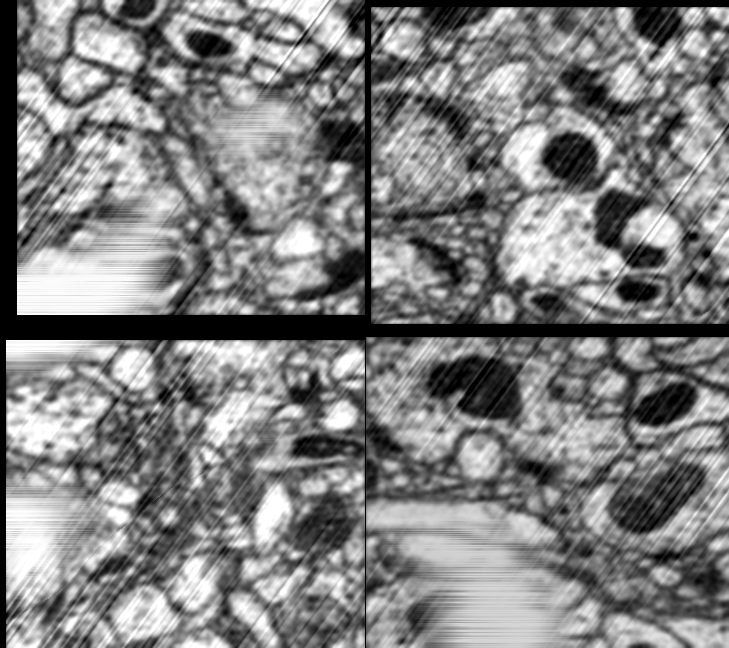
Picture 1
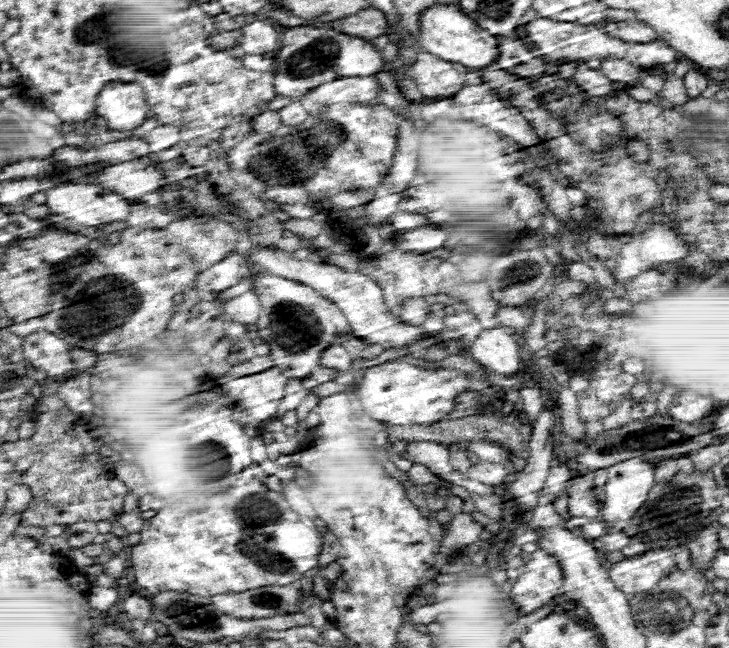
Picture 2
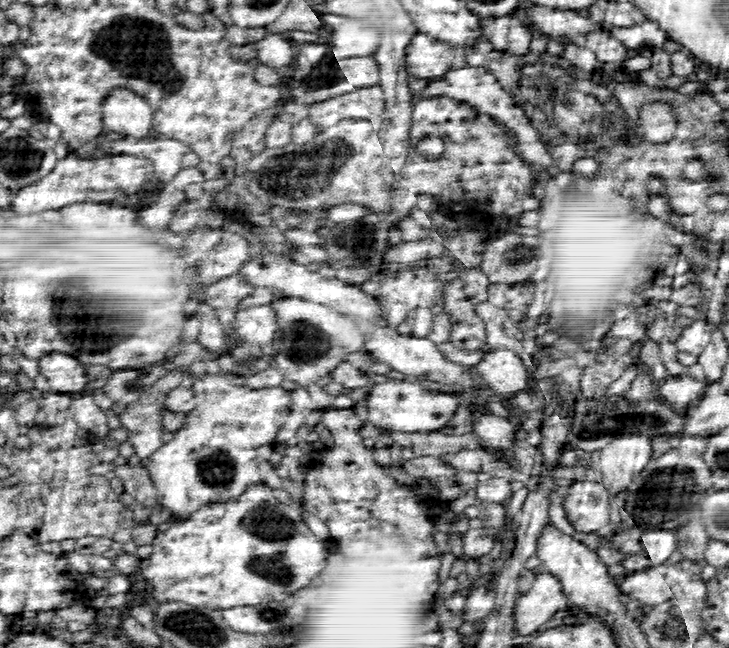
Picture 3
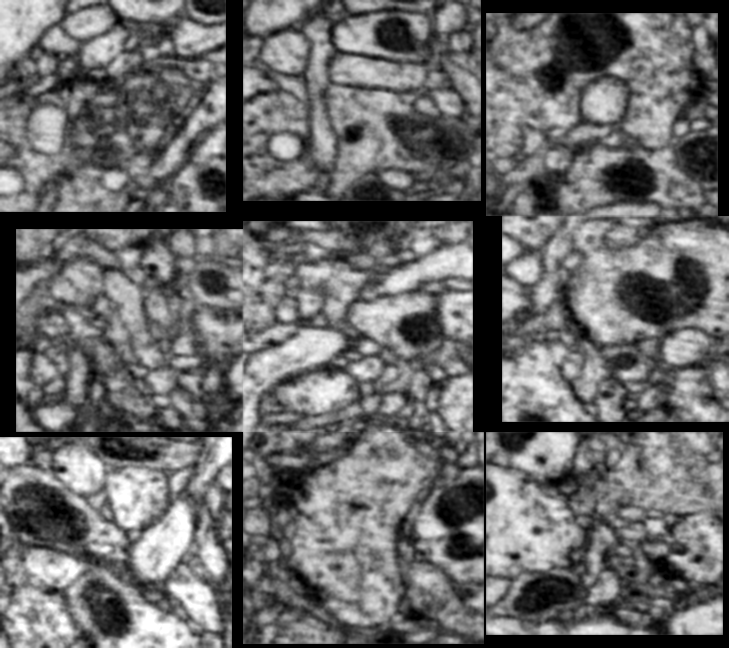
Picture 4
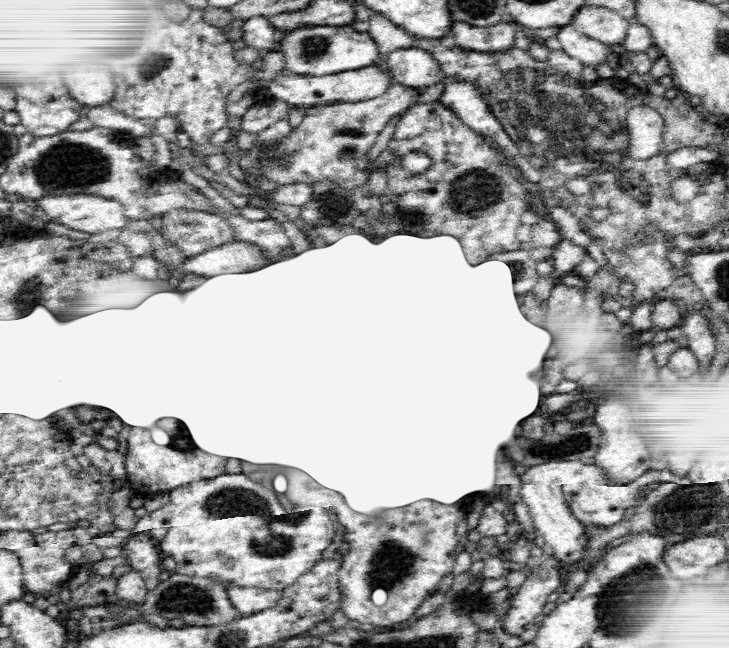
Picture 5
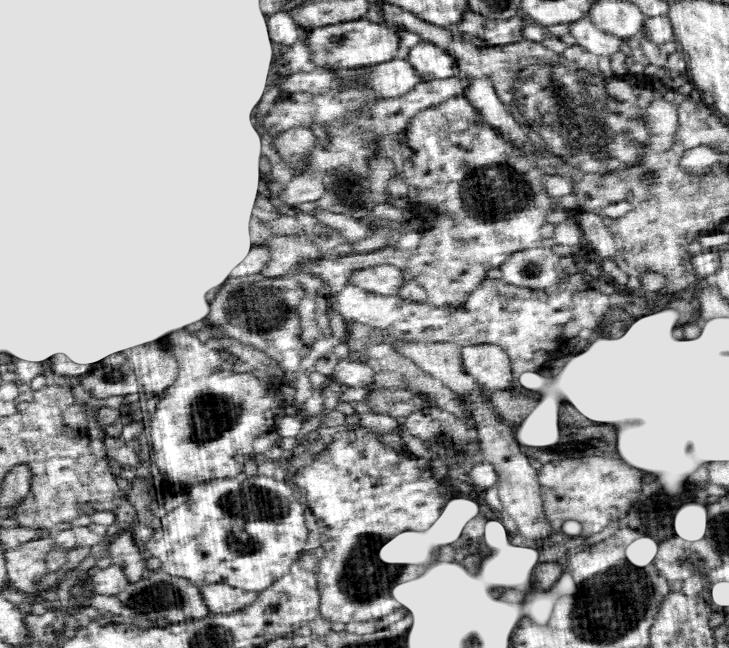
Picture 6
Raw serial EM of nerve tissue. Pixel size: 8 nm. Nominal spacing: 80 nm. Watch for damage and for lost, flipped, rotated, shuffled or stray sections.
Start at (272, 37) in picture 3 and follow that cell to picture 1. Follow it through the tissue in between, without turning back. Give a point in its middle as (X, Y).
(610, 384)

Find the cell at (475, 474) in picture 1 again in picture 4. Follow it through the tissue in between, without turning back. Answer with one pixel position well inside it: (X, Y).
(603, 102)

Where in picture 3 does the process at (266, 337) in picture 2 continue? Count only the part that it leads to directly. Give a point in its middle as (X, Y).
(311, 340)

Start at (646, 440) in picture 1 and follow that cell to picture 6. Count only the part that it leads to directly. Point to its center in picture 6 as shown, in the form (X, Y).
(344, 47)

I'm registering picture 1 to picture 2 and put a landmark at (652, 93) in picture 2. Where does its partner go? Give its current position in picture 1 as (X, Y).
(295, 91)

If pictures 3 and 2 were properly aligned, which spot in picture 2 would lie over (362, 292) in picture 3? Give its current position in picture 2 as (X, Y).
(353, 276)

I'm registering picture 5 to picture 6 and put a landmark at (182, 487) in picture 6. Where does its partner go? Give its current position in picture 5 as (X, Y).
(163, 489)

